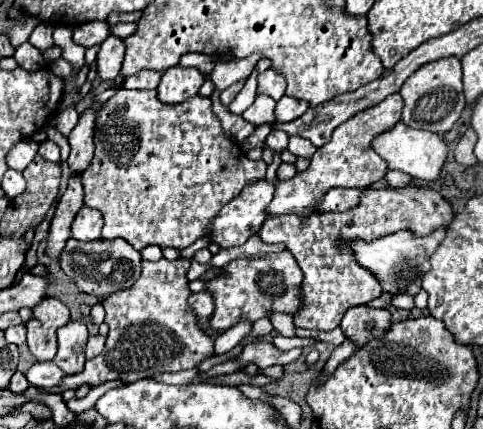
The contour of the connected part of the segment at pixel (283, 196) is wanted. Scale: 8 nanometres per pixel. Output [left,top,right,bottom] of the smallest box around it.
[269,94,403,216]

